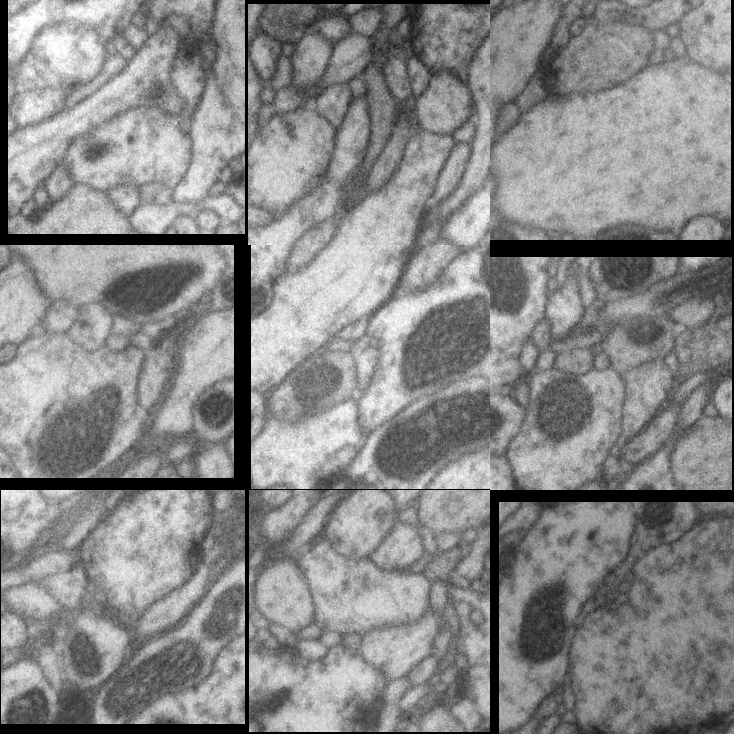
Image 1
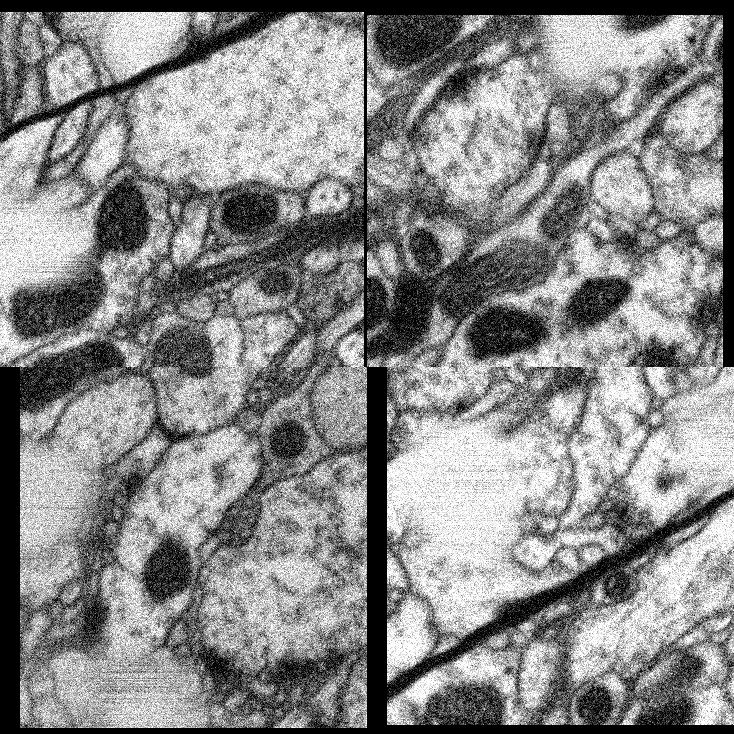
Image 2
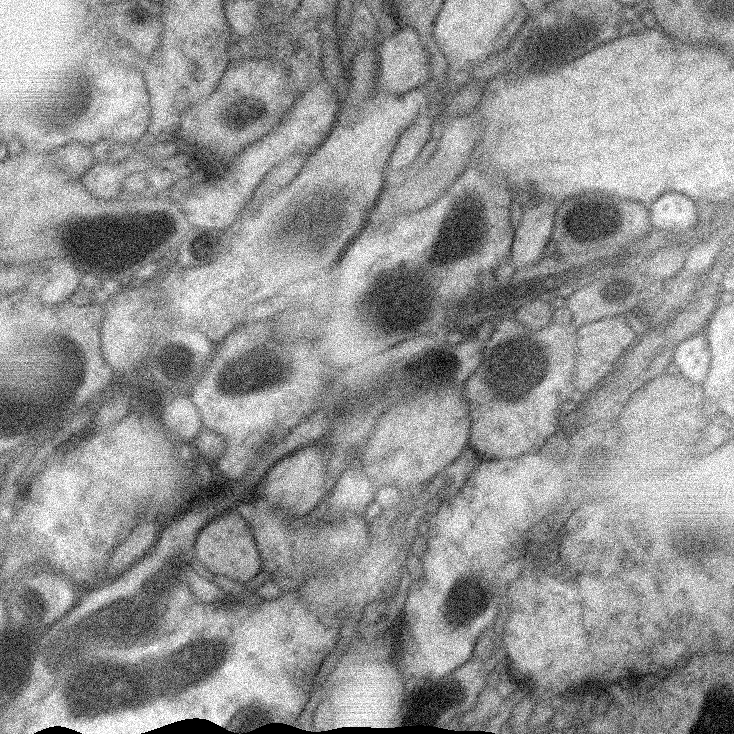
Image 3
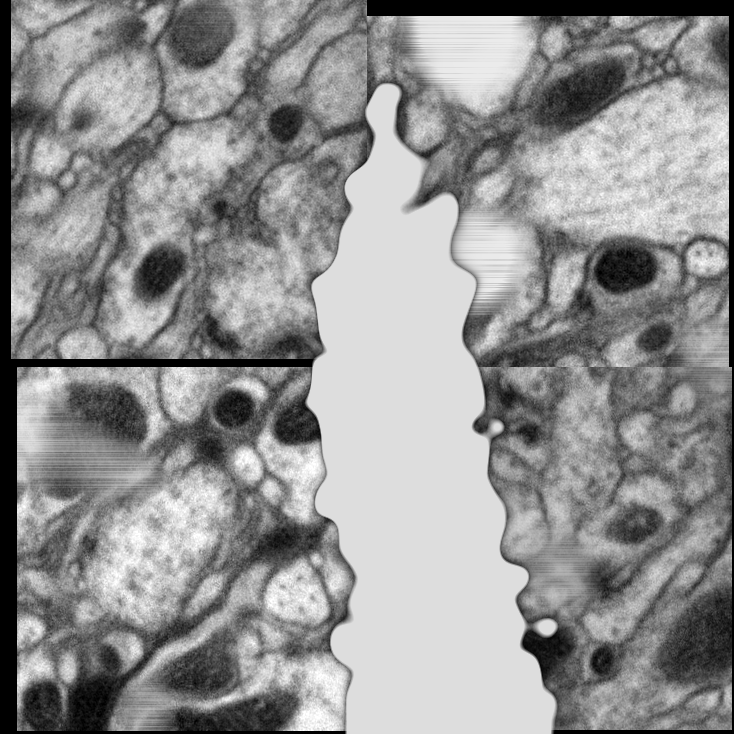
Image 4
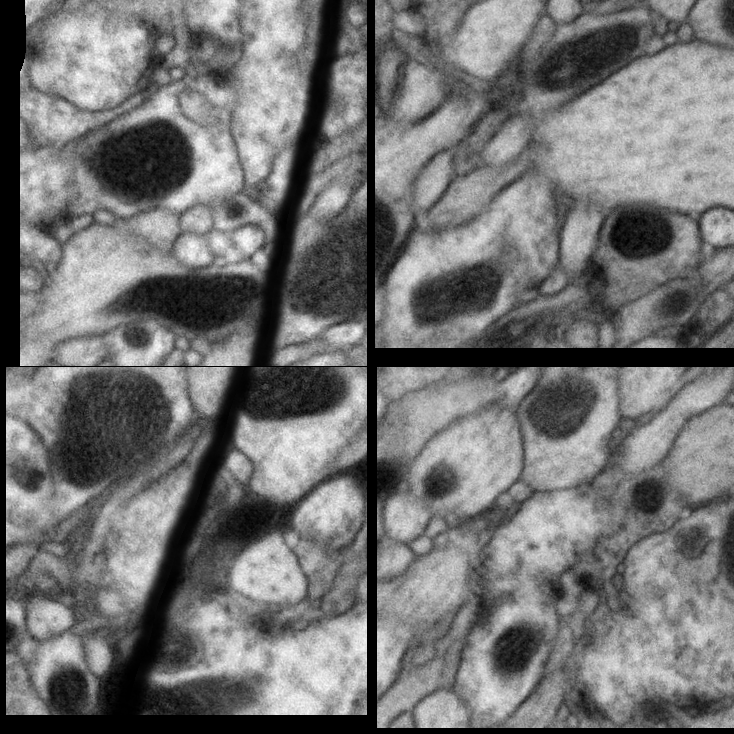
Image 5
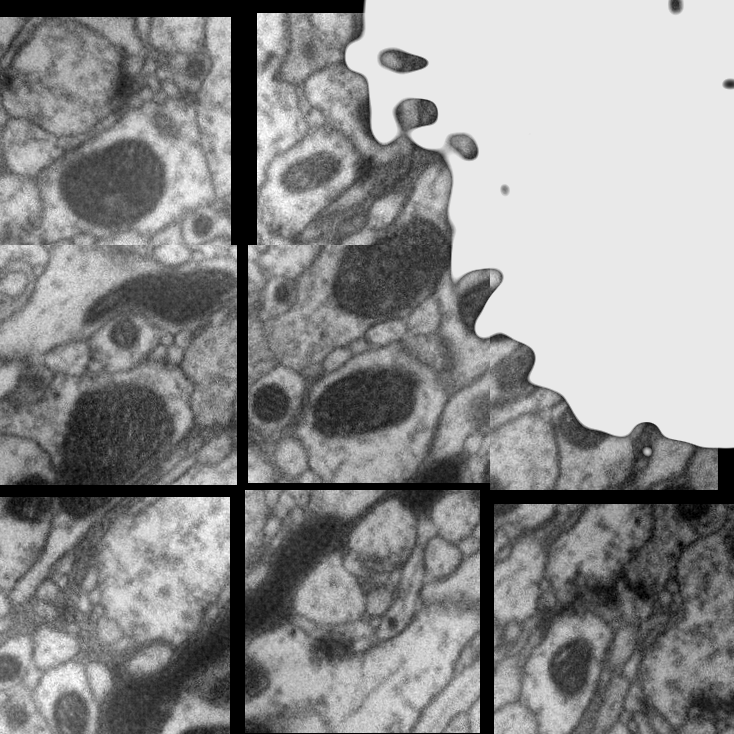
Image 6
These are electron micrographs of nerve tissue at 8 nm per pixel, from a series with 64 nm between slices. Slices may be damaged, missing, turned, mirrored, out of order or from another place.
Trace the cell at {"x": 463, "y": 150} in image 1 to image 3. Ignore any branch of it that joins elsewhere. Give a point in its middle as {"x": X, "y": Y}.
{"x": 416, "y": 136}

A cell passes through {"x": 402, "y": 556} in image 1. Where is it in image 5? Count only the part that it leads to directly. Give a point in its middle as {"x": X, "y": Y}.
{"x": 408, "y": 517}

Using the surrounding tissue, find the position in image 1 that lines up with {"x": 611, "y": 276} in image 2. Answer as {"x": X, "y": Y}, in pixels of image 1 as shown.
{"x": 275, "y": 685}

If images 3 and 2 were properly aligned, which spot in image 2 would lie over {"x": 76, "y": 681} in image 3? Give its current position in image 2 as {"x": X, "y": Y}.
{"x": 475, "y": 326}

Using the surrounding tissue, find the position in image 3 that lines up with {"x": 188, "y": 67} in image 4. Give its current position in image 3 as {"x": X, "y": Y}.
{"x": 499, "y": 404}

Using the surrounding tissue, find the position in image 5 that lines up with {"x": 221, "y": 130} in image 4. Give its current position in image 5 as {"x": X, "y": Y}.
{"x": 585, "y": 499}

